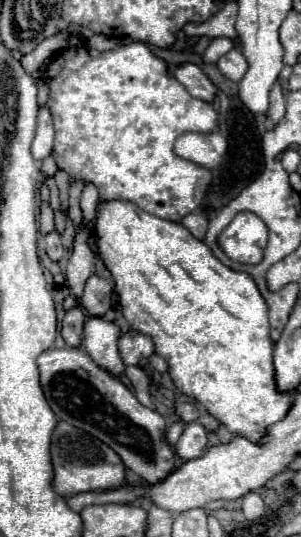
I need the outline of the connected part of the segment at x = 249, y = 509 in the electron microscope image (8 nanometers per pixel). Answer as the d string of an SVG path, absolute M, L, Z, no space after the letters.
M258 493L244 495L242 511L244 511L246 519L260 519L262 513L264 513L264 501L262 501L262 497Z

